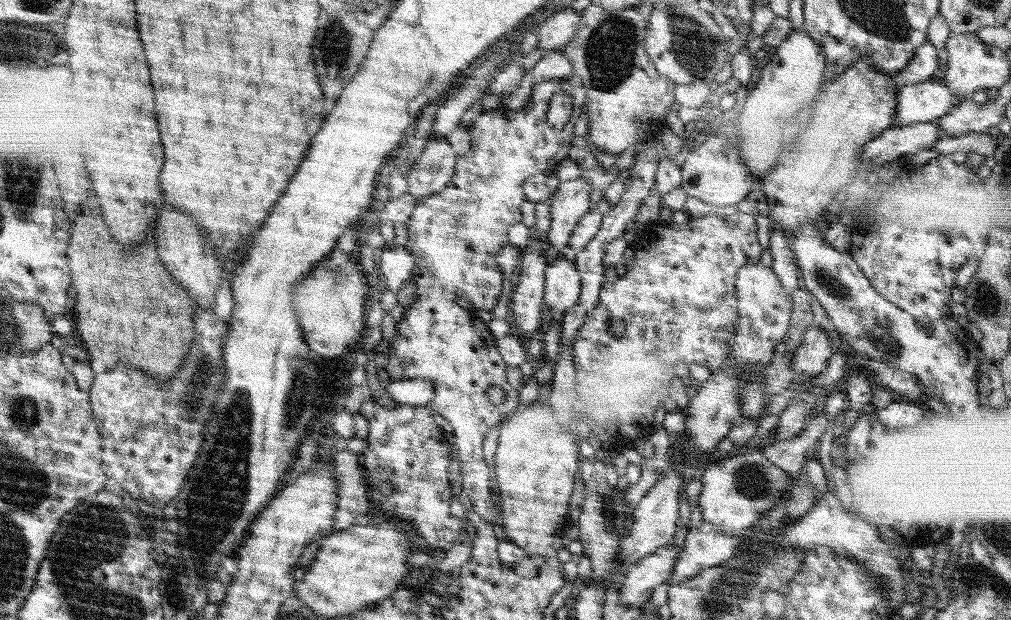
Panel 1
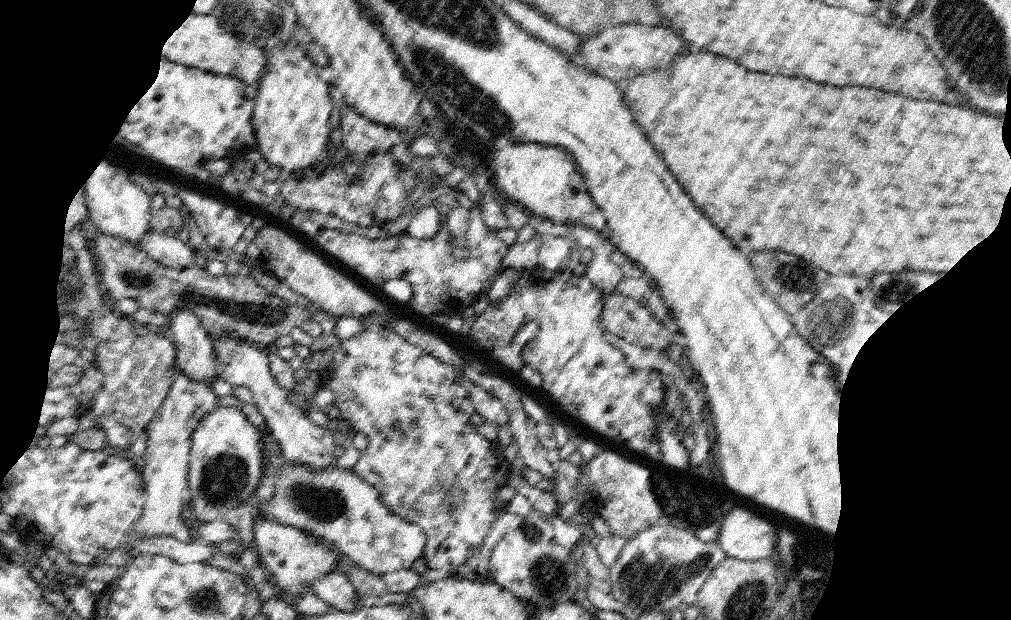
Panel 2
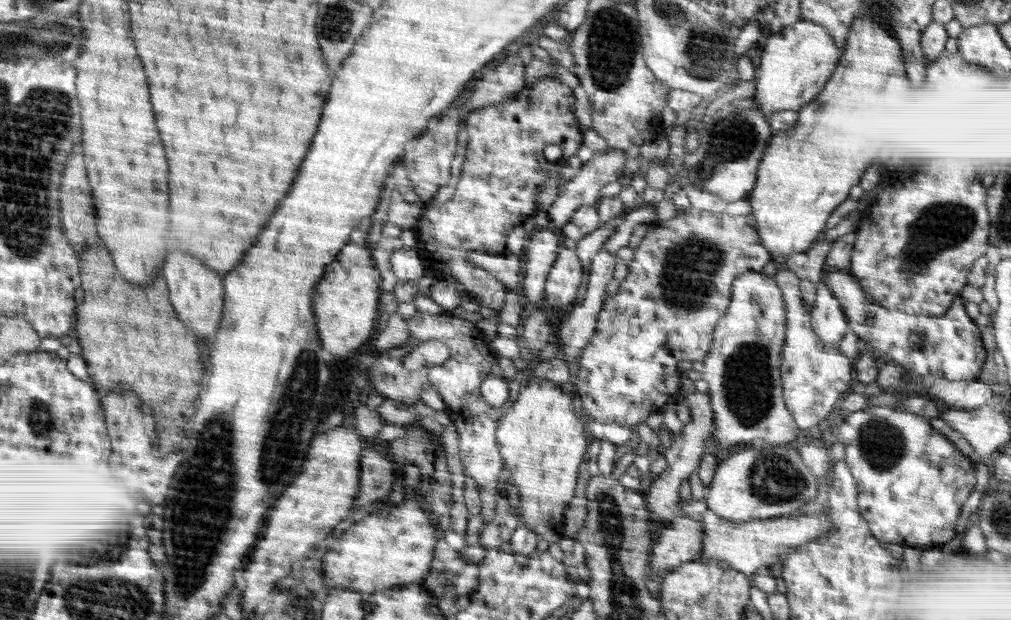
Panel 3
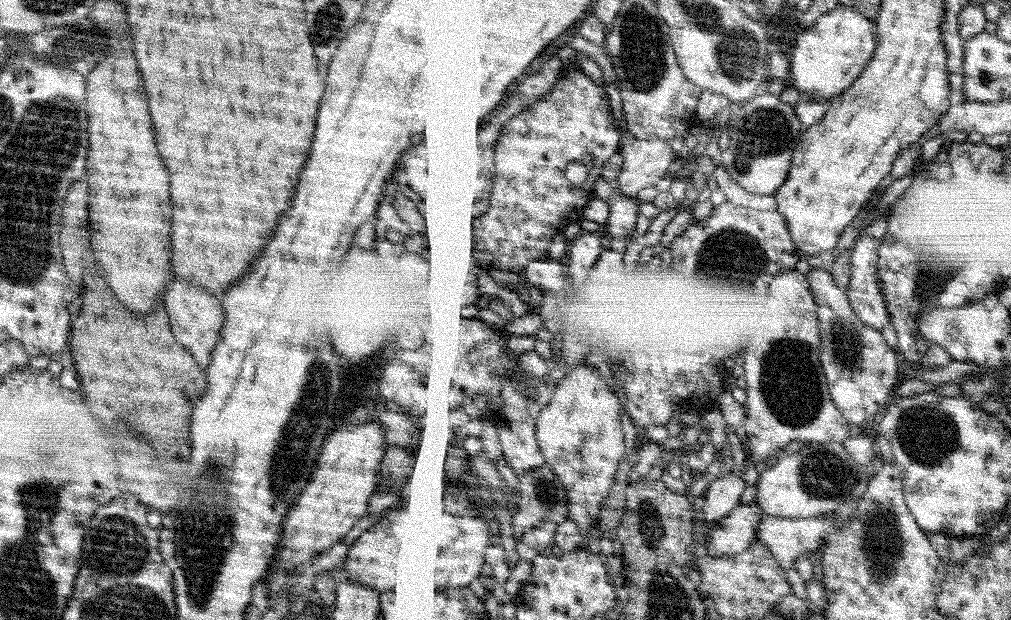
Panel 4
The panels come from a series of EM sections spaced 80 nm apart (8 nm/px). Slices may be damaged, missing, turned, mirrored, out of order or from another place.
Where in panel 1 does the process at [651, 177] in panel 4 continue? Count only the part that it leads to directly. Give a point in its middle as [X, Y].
[572, 203]

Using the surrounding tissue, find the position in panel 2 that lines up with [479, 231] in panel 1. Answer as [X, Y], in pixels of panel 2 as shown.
[550, 343]

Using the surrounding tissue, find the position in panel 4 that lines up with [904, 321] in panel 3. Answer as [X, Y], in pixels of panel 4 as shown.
[938, 313]

